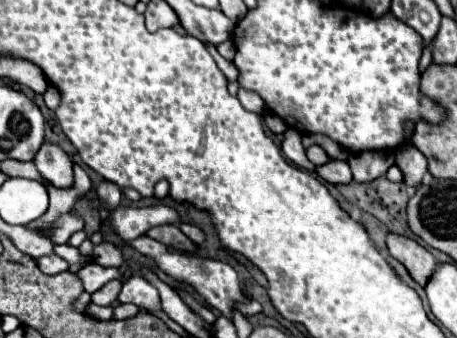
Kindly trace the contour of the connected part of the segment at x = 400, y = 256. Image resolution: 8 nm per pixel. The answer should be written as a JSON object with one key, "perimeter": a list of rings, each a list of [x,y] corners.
{"perimeter":[[[388,232],[386,236],[386,246],[392,258],[396,258],[398,262],[402,262],[406,266],[406,270],[410,272],[410,276],[418,282],[418,284],[426,284],[426,280],[432,276],[436,260],[434,256],[420,246],[418,242],[414,242],[408,236],[398,236],[394,232]]]}

